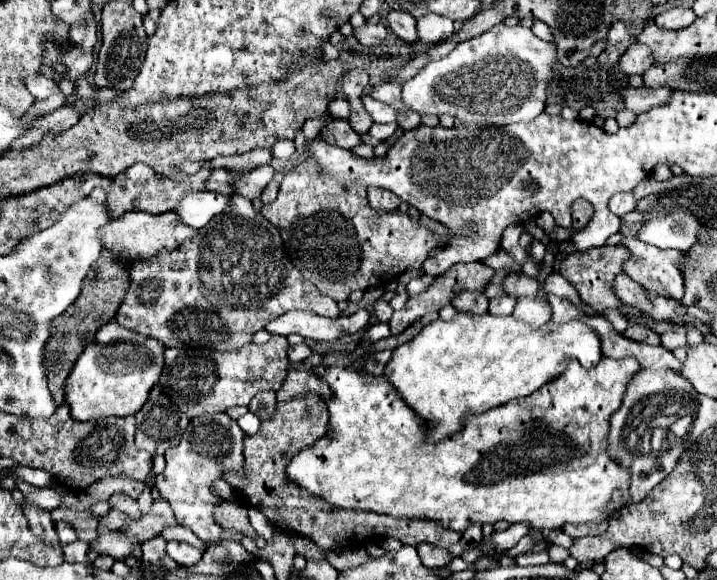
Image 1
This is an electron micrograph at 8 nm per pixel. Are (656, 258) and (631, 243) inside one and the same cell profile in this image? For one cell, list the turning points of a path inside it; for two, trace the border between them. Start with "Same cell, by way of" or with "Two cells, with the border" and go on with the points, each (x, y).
Same cell, by way of (654, 258)

